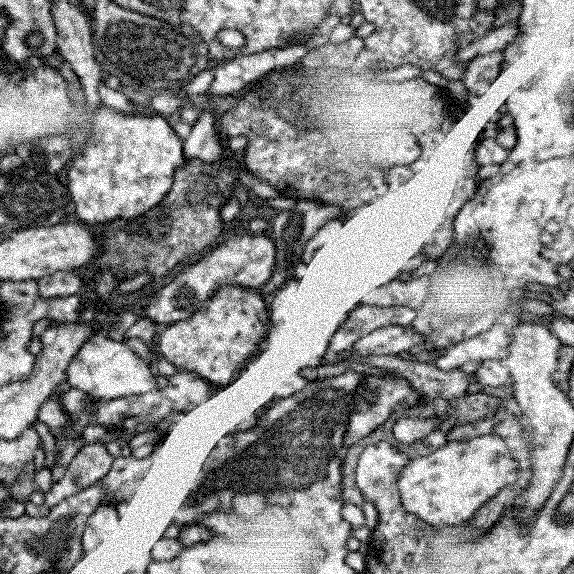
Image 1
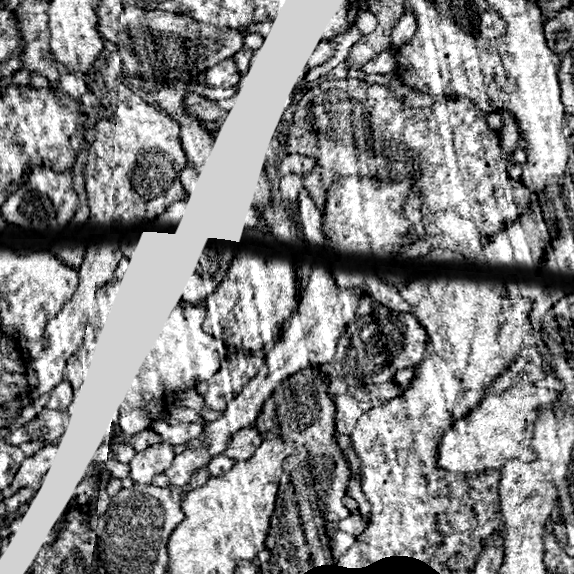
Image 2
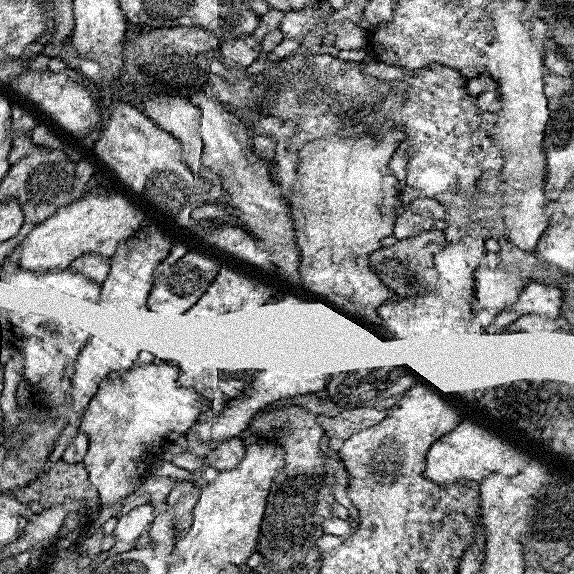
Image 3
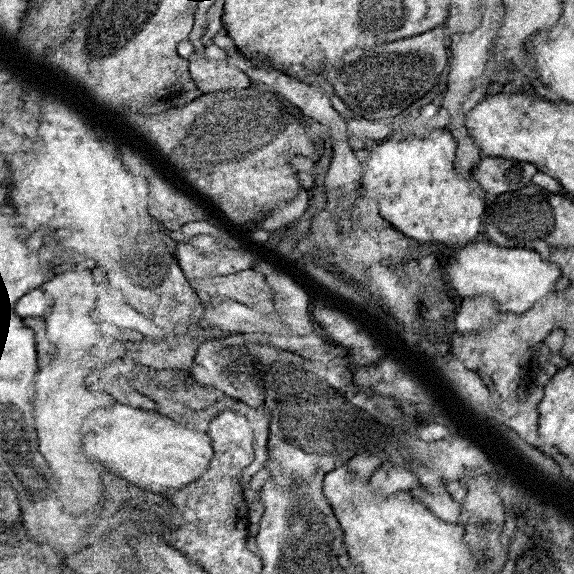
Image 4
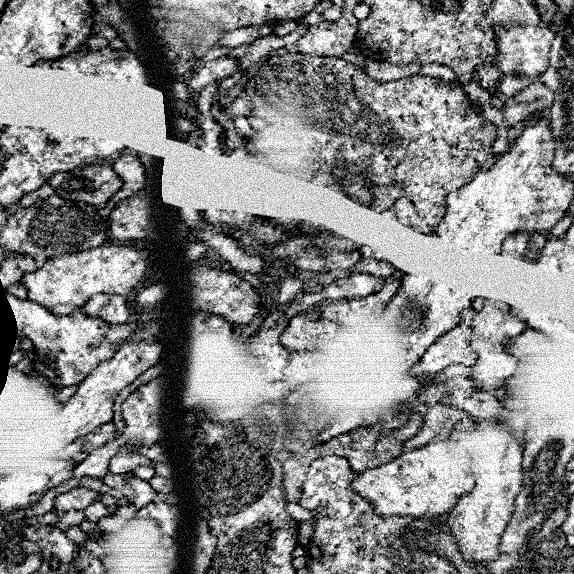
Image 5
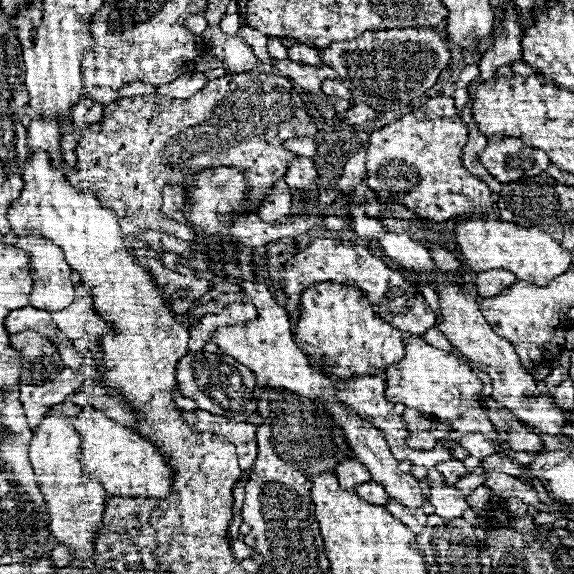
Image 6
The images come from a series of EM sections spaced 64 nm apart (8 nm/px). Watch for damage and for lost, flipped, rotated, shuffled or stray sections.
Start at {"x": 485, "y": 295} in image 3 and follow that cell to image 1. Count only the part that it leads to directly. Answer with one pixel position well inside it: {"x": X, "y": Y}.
{"x": 494, "y": 345}

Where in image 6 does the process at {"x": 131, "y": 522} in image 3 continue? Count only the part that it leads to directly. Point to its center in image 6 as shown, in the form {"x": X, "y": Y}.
{"x": 449, "y": 503}

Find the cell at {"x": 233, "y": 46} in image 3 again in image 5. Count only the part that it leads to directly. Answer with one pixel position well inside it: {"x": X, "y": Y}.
{"x": 216, "y": 70}

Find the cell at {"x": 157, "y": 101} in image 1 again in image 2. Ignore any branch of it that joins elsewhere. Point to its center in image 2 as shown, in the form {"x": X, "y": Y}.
{"x": 204, "y": 109}

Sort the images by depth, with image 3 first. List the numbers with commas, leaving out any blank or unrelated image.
3, 2, 6, 5, 4, 1

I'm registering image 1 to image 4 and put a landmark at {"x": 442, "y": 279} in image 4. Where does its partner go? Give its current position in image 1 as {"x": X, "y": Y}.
{"x": 105, "y": 251}

